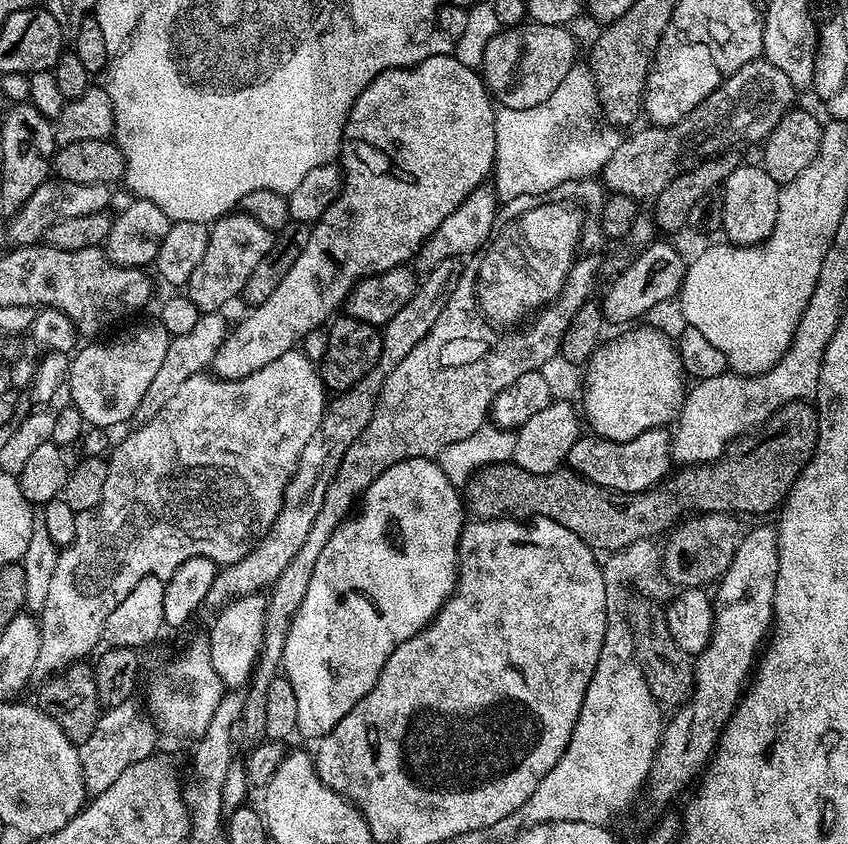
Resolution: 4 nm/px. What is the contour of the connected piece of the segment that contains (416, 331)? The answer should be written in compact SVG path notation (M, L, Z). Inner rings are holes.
M453 258L438 262L433 268L427 269L423 273L425 276L417 283L416 292L410 298L410 302L406 302L406 306L402 306L402 310L398 310L398 314L394 314L394 318L390 318L390 322L383 325L380 337L382 354L374 370L370 370L366 378L350 386L350 390L333 395L328 409L321 416L319 413L310 434L310 442L302 446L302 454L298 458L294 474L288 480L284 501L278 510L278 518L274 518L270 530L256 543L249 556L217 571L214 586L210 586L210 594L206 601L209 609L212 607L213 610L219 610L237 596L251 596L261 590L271 589L282 570L290 566L290 558L298 554L302 542L306 542L306 534L310 534L310 526L314 526L314 518L318 518L318 510L322 510L322 498L326 498L326 490L338 466L342 466L346 450L350 450L350 446L354 446L354 438L358 438L358 434L366 430L366 422L370 422L374 414L374 406L378 402L386 378L390 378L394 366L398 366L398 362L402 362L402 358L406 358L406 354L410 354L410 350L414 350L414 346L418 346L418 342L426 338L426 334L430 334L434 322L438 322L438 314L442 314L458 282L461 267L461 261Z

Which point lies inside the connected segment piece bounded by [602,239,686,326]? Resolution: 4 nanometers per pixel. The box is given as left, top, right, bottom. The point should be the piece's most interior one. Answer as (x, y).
(656, 275)

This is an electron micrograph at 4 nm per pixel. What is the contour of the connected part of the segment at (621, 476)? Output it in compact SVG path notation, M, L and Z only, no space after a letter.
M664 428L646 430L638 434L638 438L630 438L626 442L601 440L595 434L584 434L574 442L574 446L570 446L566 464L577 476L599 488L611 492L646 492L669 475L668 467L674 464L672 442Z

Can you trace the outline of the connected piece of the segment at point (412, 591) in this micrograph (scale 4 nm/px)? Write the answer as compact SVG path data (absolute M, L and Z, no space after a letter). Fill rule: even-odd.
M423 456L422 458L410 458L406 462L398 462L390 466L367 488L362 497L362 503L358 511L351 518L339 524L330 538L326 542L326 547L322 549L322 554L318 554L318 562L314 562L314 574L310 574L310 586L306 590L306 598L302 598L302 606L298 606L298 614L292 620L290 630L286 634L286 646L284 647L284 662L282 674L294 686L294 699L298 701L298 726L297 733L311 742L319 741L320 737L332 732L346 714L350 714L353 706L378 682L378 674L382 666L386 666L386 658L394 654L402 642L414 638L422 629L430 623L442 605L447 602L456 588L456 574L460 559L458 558L458 545L460 545L460 532L466 523L466 504L458 491L457 485L452 484L442 474L439 463L435 459Z

